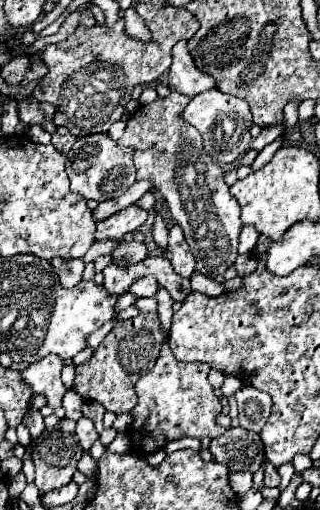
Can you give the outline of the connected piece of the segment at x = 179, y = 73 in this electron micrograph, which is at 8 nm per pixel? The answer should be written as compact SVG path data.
M179 40L177 46L173 46L171 54L173 54L173 64L167 74L167 84L171 90L191 98L199 92L215 88L213 78L209 78L209 74L203 74L193 66L193 58L185 48L185 40Z

